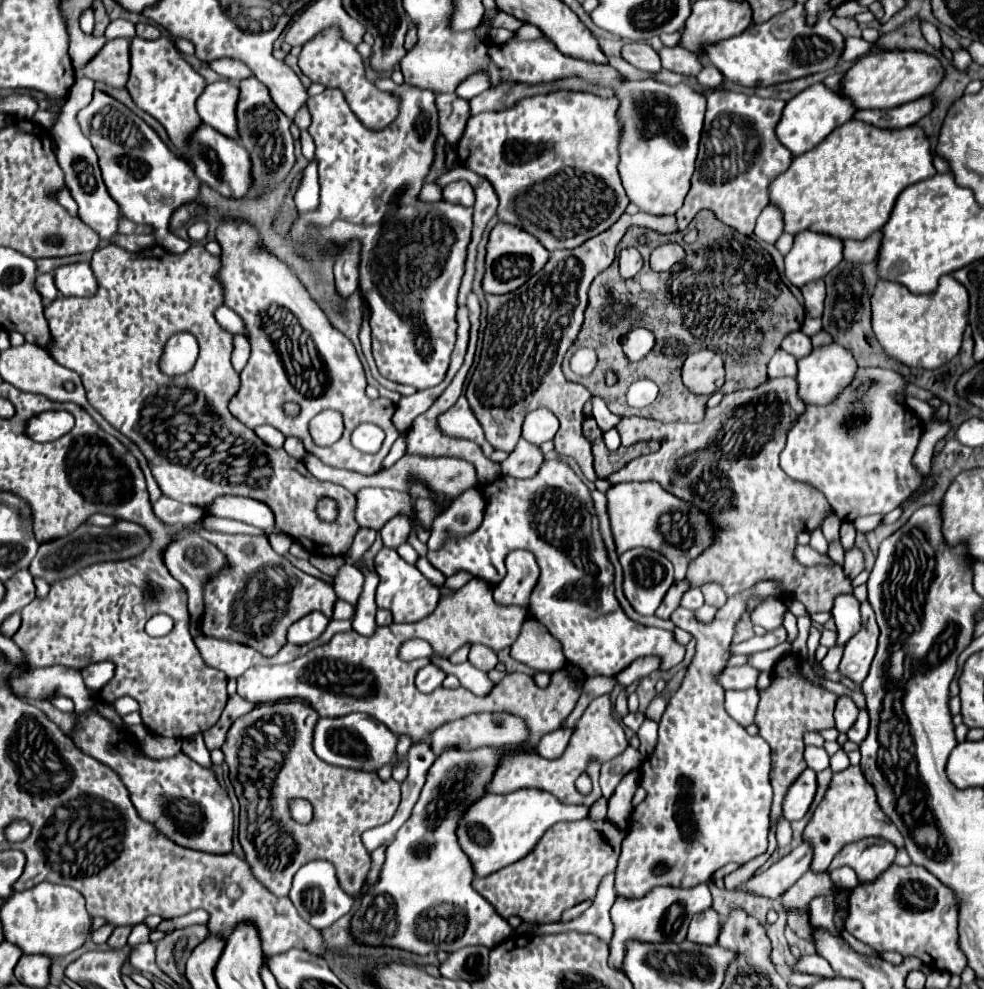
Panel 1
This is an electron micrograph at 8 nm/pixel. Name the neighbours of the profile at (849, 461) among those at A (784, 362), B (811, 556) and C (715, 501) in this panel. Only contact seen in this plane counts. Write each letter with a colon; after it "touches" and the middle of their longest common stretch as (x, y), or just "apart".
A: apart
B: apart
C: touches (799, 479)

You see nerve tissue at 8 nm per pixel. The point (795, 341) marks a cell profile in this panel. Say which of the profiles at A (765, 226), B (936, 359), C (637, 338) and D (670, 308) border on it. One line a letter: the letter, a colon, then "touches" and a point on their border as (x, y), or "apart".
A: apart
B: apart
C: apart
D: touches (786, 336)

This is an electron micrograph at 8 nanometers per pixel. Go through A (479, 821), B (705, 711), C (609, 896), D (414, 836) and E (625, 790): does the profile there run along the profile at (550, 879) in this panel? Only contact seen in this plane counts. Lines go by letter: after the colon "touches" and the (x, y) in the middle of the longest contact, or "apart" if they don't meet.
A: touches (532, 848)
B: touches (620, 851)
C: touches (600, 884)
D: touches (486, 900)
E: touches (616, 823)

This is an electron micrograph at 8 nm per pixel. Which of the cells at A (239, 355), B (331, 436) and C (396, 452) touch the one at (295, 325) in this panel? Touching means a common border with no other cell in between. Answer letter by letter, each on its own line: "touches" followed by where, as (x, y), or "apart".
A: touches (249, 354)
B: touches (319, 413)
C: touches (389, 451)

